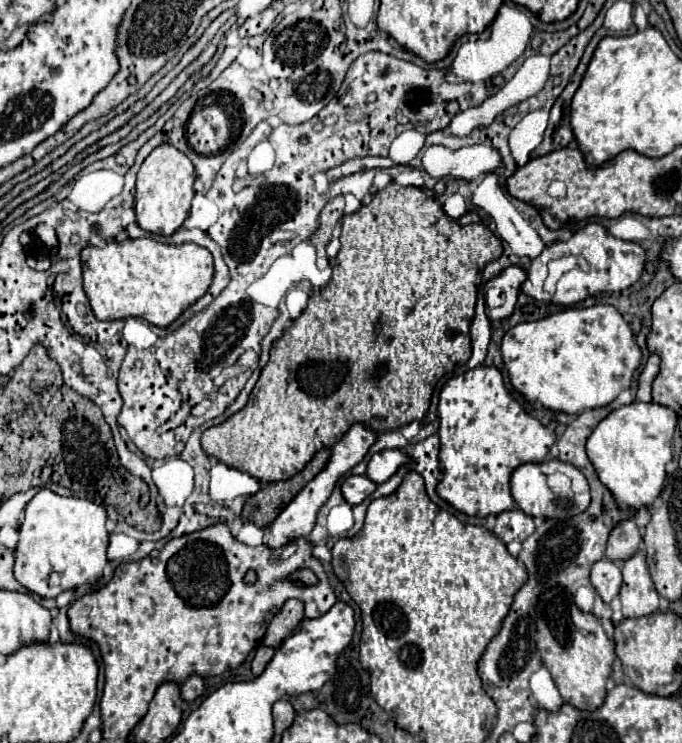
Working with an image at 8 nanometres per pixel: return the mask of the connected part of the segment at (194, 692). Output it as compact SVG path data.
M192 674L192 676L182 684L182 698L184 698L186 702L196 700L198 696L202 696L202 692L204 692L204 680L202 680L202 676L198 676L198 674Z

